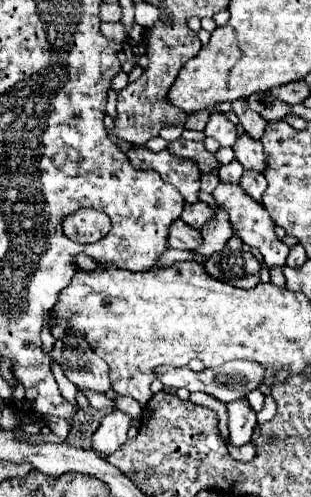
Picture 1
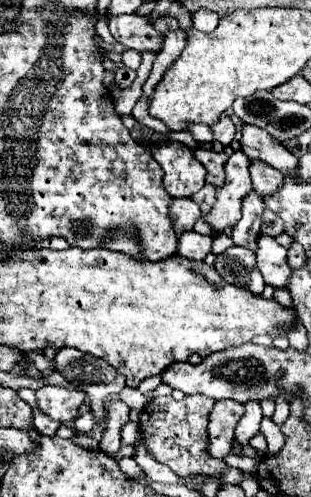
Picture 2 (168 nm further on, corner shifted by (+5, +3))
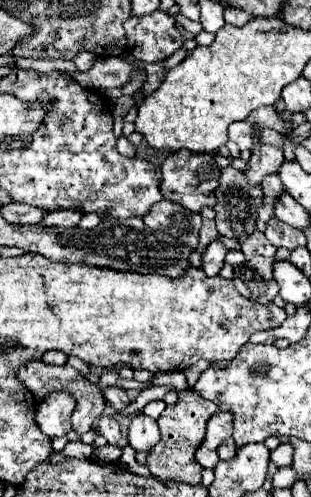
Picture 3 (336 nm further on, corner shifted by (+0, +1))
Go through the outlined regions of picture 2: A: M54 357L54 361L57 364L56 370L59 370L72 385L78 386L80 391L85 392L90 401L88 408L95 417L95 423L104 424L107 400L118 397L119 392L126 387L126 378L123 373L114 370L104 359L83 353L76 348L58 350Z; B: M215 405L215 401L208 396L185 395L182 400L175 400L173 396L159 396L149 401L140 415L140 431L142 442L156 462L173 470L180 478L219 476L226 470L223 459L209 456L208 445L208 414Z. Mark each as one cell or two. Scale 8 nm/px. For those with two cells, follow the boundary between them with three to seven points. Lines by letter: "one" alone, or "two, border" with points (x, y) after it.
A: one
B: one

